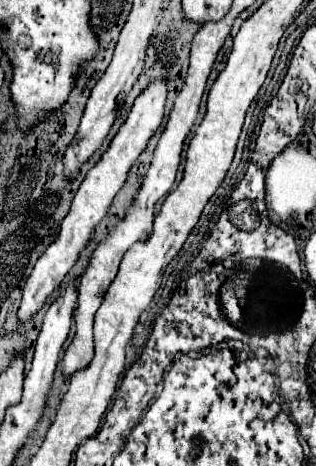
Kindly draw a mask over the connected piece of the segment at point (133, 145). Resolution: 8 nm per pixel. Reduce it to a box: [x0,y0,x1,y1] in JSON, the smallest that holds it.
[18,78,170,324]

